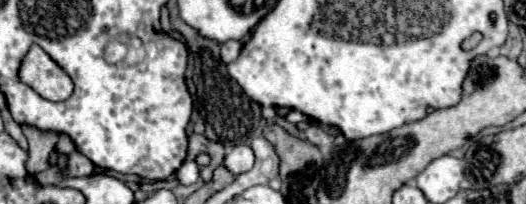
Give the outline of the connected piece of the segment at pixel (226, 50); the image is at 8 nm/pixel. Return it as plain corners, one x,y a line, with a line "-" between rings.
229,40
229,42
223,42
223,44
221,44
221,60
223,60
225,64
233,62
233,60
241,54
241,48
243,48
243,44
241,44
239,40

